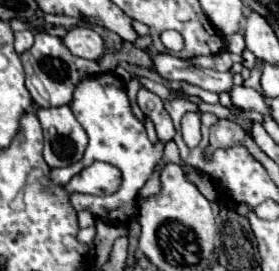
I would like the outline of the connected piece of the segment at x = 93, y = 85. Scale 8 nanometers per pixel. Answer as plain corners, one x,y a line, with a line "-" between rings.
103,72
103,74
97,74
97,76
83,80
75,88
75,98
73,98
71,106
73,106
75,118
79,120
79,124
87,132
89,144
87,144
87,150
85,150
85,156
81,162
71,164
67,168
51,170
51,180
55,184
69,184
69,180
75,174
79,174
83,168
91,166
95,160
109,162
109,164
117,166
123,172
123,184
115,194
91,196
91,194
73,192
71,204
75,206
75,210
89,210
97,218
101,218
101,220
105,218
117,226
129,224
129,218
133,220
137,216
137,202
135,200
139,196
139,190
147,182
155,164
159,164
159,160
163,156
163,142
157,142
155,146
149,142
149,138
145,134
145,126
131,114
131,106
129,106
127,94
125,94
123,80
119,76
115,76
113,72

